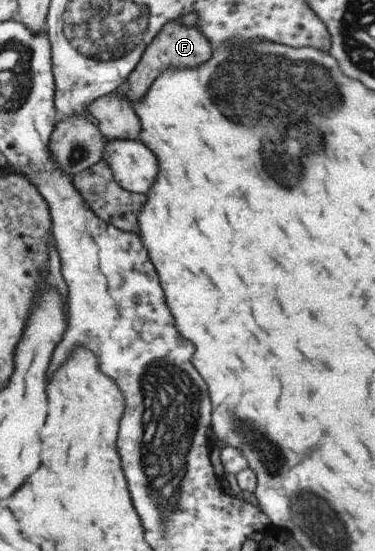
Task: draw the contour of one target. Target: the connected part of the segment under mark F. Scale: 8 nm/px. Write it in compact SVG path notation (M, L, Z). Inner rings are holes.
M180 19L166 23L159 33L155 35L155 38L146 46L138 65L136 65L134 71L128 76L126 85L128 85L127 94L129 95L129 99L133 103L141 102L152 82L164 70L197 68L204 62L209 61L212 52L212 45L209 39L200 31L198 24L186 26L180 22Z

